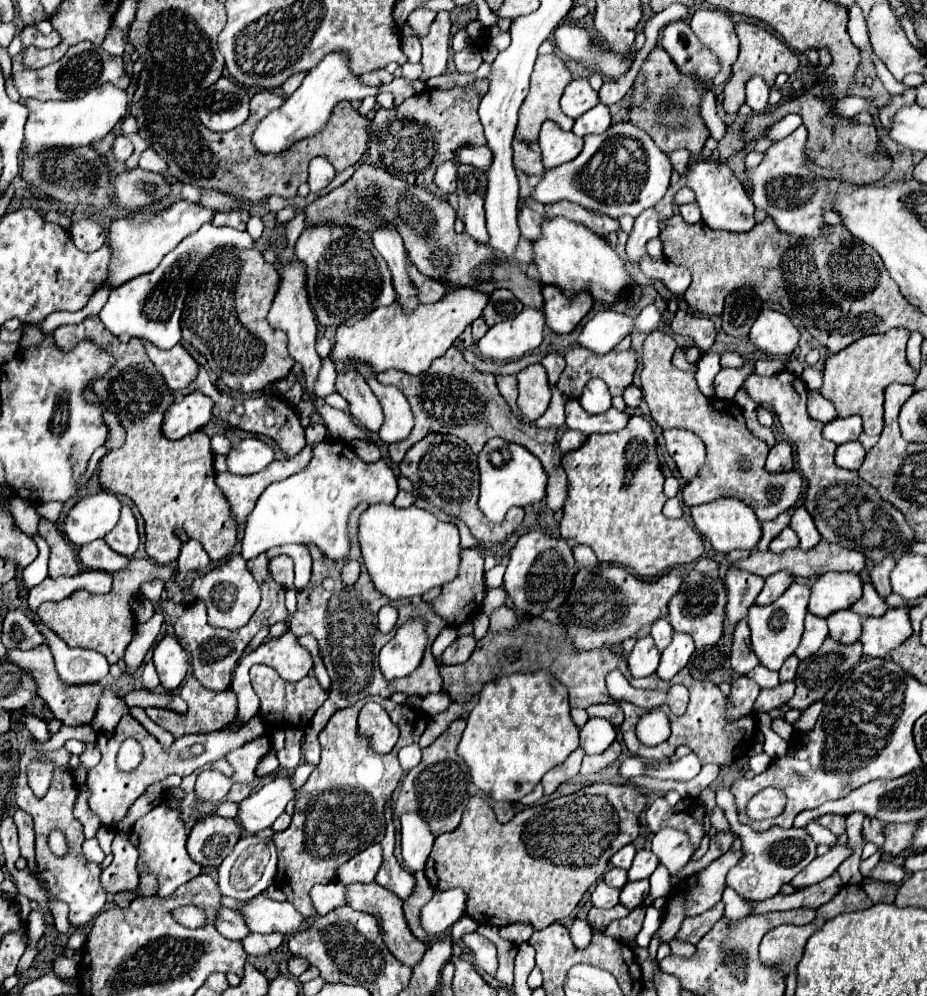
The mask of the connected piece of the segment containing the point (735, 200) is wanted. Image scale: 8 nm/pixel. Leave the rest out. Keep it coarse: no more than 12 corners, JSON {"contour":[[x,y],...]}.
{"contour":[[690,161],[684,177],[708,227],[756,225],[742,181],[726,163]]}

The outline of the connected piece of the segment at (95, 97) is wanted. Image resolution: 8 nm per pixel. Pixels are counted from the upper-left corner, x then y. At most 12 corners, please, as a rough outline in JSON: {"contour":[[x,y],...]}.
{"contour":[[104,83],[70,101],[28,99],[26,155],[82,147],[128,113]]}

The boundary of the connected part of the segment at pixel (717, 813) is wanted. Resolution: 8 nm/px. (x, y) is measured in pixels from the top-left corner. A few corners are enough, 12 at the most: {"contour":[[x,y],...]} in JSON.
{"contour":[[716,806],[710,814],[711,825],[718,831],[731,827],[722,809]]}

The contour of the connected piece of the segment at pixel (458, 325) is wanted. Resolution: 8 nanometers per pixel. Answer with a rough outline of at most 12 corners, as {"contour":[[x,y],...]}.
{"contour":[[488,293],[376,307],[336,331],[332,359],[428,371],[482,315]]}

